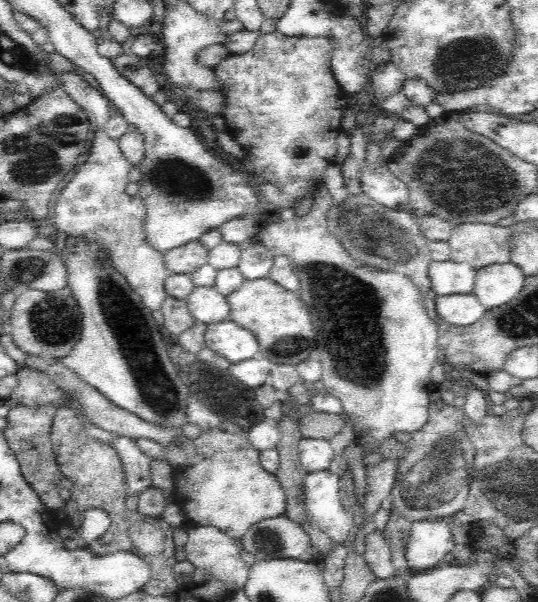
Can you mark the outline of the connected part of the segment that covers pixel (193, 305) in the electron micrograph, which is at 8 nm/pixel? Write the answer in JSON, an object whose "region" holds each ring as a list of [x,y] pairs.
{"region":[[[195,286],[185,300],[196,322],[212,324],[230,319],[227,296],[221,295],[213,287]]]}

